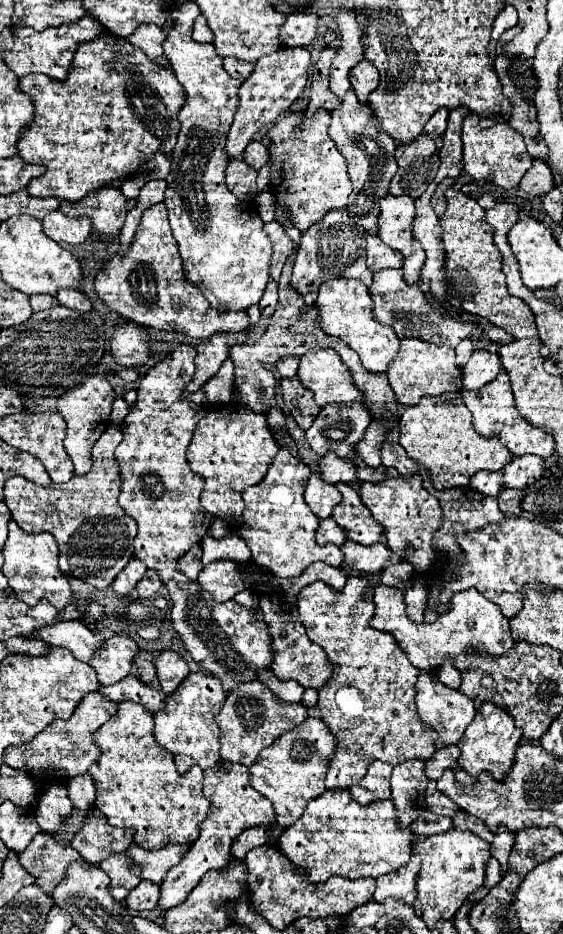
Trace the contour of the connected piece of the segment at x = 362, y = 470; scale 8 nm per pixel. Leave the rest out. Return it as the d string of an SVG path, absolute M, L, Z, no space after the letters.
M354 460L354 462L358 462L358 480L360 480L360 482L380 482L380 480L386 478L386 474L382 474L382 472L378 472L378 470L370 470L370 468L364 466L360 460Z

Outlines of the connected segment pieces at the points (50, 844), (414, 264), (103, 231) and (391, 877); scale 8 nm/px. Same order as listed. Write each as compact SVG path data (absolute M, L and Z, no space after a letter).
M38 832L28 848L20 854L22 866L36 878L36 884L52 894L66 874L72 862L84 862L84 858L68 844L60 844L54 834Z
M384 196L380 200L380 232L378 236L404 256L404 280L412 284L418 280L424 266L424 248L414 240L412 224L416 218L416 206L410 196Z
M100 188L86 194L80 202L64 202L60 206L68 216L88 216L92 220L92 232L96 238L116 236L126 218L126 198L118 188Z
M412 856L406 866L392 870L386 876L380 876L376 880L374 900L384 902L386 898L396 898L406 904L414 904L414 900L416 900L416 888L414 888L416 882L414 880L416 880L418 868L420 868L420 860L418 860L418 856Z

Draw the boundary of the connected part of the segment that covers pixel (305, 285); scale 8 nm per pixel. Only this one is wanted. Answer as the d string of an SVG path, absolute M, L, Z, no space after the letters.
M330 210L318 224L310 226L300 242L300 250L292 270L292 284L302 292L306 304L316 302L318 286L332 278L358 278L366 286L372 284L372 270L366 266L366 232L358 226L348 210Z

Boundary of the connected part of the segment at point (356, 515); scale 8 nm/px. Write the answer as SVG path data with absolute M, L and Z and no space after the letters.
M338 482L336 488L342 494L342 502L334 508L332 518L346 530L348 538L364 546L380 542L384 534L382 524L372 518L370 510L364 506L358 492L344 482Z

